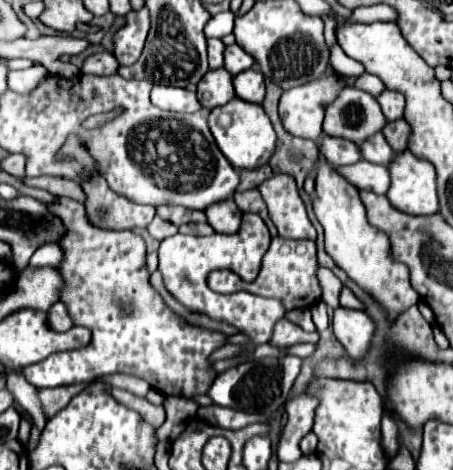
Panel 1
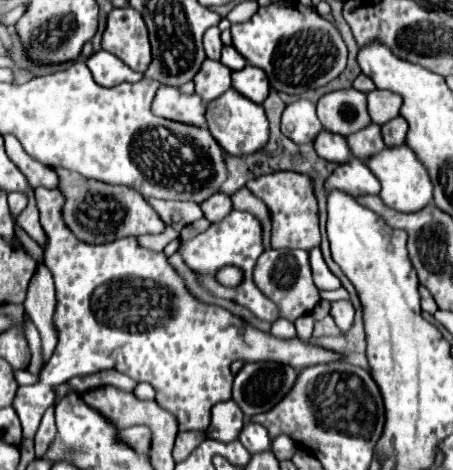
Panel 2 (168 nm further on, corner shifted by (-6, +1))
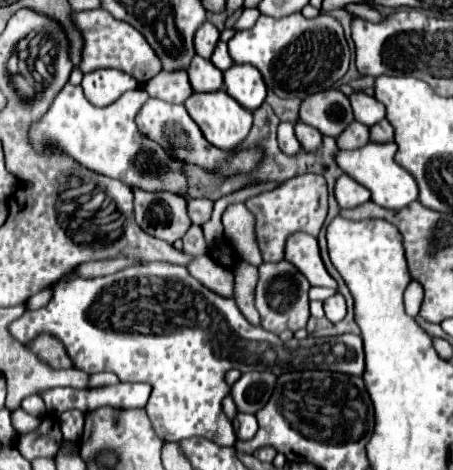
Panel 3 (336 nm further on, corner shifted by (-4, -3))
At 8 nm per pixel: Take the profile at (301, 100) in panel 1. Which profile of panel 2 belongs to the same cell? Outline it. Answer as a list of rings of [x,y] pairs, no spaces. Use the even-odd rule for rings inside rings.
[[[298,100],[288,104],[282,114],[282,132],[296,144],[310,144],[316,134],[322,130],[322,124],[316,116],[316,106],[308,100]]]

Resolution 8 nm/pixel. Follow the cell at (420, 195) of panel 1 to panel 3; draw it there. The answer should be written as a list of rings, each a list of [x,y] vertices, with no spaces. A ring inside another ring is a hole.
[[[370,142],[358,150],[350,150],[350,152],[340,150],[336,160],[338,160],[338,166],[348,176],[362,182],[372,192],[372,202],[376,202],[378,206],[390,208],[390,210],[400,210],[400,208],[406,208],[410,202],[418,200],[418,184],[416,184],[414,176],[394,160],[396,152],[398,152],[398,146],[394,142],[392,144]]]

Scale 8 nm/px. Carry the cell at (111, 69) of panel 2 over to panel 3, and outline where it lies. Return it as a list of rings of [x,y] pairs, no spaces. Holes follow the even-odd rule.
[[[100,68],[96,72],[88,72],[82,78],[82,88],[86,98],[94,106],[108,106],[118,100],[126,90],[138,88],[138,82],[122,70]]]

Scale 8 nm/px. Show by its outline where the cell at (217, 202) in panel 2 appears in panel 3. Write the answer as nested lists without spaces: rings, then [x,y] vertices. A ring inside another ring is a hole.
[[[190,198],[188,200],[188,212],[190,212],[190,220],[194,224],[208,222],[212,216],[212,208],[214,208],[214,202],[208,198]]]

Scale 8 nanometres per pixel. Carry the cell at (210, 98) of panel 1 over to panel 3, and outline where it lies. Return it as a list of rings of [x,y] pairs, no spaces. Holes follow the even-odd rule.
[[[194,56],[192,64],[188,68],[188,76],[190,76],[190,84],[192,84],[194,92],[216,92],[224,84],[222,72],[218,68],[214,68],[214,64],[210,60],[204,60],[200,56]]]

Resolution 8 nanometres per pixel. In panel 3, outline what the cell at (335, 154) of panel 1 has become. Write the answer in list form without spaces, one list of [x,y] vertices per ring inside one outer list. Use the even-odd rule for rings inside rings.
[[[298,124],[298,140],[306,152],[316,152],[322,146],[322,134],[306,124]]]

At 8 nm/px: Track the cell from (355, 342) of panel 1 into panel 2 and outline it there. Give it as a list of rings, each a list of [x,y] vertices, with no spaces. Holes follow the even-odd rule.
[[[336,300],[336,302],[332,302],[330,316],[334,318],[336,326],[342,332],[346,332],[352,326],[352,320],[354,320],[354,306],[350,304],[350,300]]]

